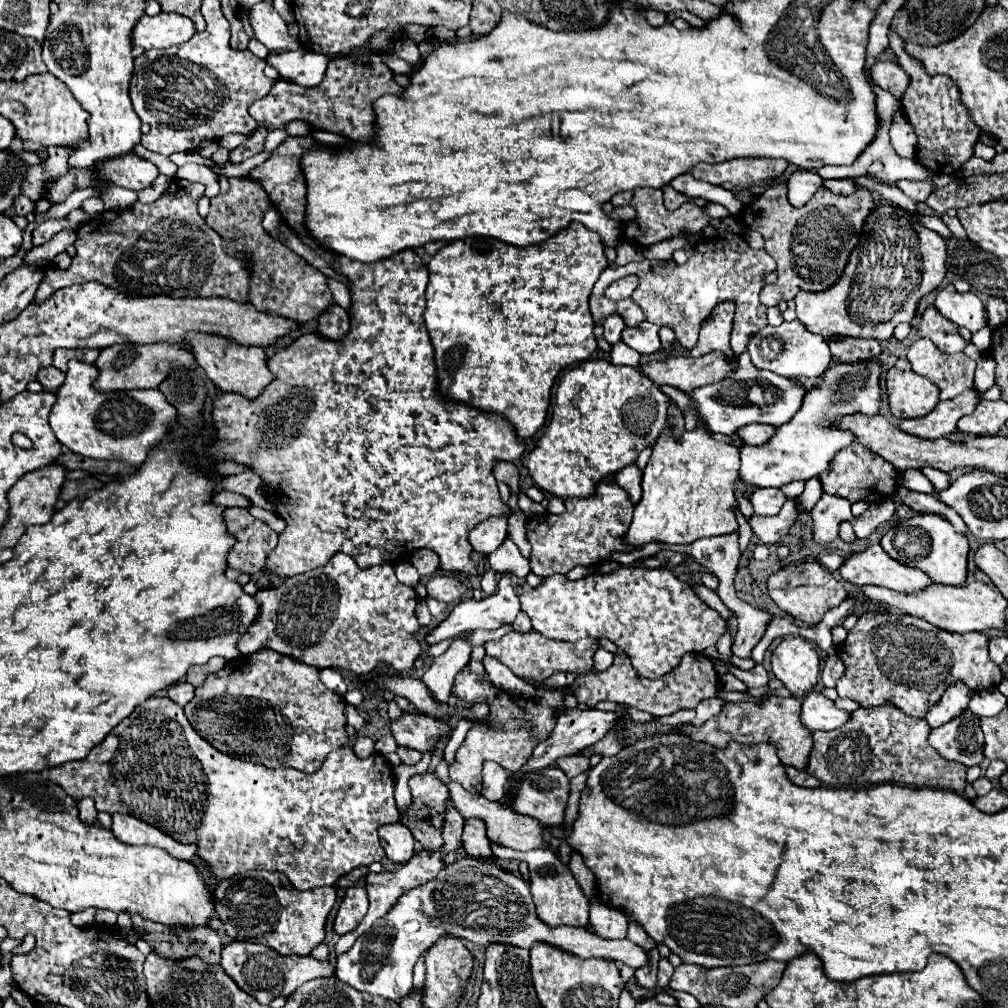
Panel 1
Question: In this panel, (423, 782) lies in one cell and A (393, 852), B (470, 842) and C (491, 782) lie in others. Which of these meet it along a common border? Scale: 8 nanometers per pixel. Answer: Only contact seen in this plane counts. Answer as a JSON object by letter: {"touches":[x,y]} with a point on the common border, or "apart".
{"A":{"touches":[409,831]},"B":"apart","C":"apart"}

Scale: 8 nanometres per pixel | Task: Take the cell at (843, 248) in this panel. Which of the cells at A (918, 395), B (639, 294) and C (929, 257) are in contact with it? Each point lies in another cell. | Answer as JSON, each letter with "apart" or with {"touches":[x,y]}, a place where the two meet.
{"A":"apart","B":{"touches":[772,258]},"C":{"touches":[847,262]}}

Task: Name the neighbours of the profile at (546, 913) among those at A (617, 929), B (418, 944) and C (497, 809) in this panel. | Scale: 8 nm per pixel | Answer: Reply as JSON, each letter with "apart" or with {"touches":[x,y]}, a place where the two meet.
{"A":{"touches":[588,911]},"B":{"touches":[546,923]},"C":{"touches":[535,848]}}

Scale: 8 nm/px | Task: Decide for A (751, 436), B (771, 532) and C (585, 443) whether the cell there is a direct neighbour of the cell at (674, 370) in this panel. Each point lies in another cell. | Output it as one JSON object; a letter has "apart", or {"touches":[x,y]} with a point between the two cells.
{"A":"apart","B":"apart","C":{"touches":[648,377]}}

